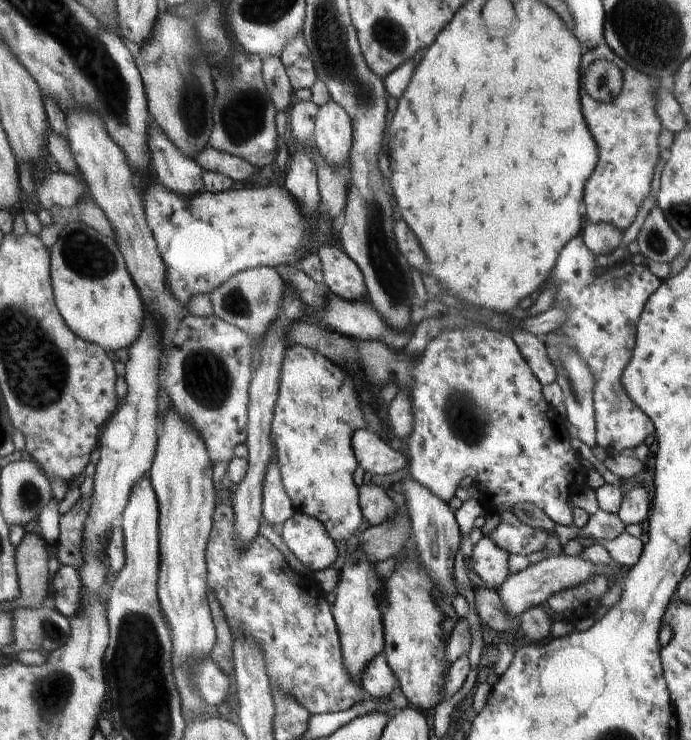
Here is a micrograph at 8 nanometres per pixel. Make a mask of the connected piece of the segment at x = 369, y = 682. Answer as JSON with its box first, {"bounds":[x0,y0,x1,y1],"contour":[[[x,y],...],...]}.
{"bounds":[360,653,396,699],"contour":[[[384,653],[377,656],[365,668],[365,672],[360,676],[360,683],[364,692],[373,698],[388,699],[389,694],[394,690],[396,677],[394,672],[390,670],[390,666],[384,658]]]}

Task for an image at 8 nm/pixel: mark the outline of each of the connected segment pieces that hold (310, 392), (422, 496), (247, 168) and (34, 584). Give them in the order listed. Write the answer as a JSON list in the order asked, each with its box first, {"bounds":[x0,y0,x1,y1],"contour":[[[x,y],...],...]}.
[{"bounds":[271,344,366,543],"contour":[[[299,344],[287,346],[284,360],[280,366],[280,384],[278,384],[278,398],[274,406],[271,422],[271,439],[275,450],[274,459],[281,469],[282,484],[293,501],[293,508],[301,513],[307,513],[321,521],[329,531],[333,540],[352,543],[352,534],[356,534],[358,526],[362,524],[360,514],[361,504],[358,504],[358,492],[354,484],[354,470],[358,468],[350,434],[356,430],[366,430],[362,398],[358,406],[358,390],[364,386],[346,373],[339,365],[334,364],[321,352]]]},{"bounds":[400,478,460,603],"contour":[[[404,478],[400,482],[402,500],[406,506],[406,512],[410,519],[411,540],[418,550],[418,558],[422,560],[426,572],[438,582],[438,590],[446,592],[449,603],[458,593],[458,588],[454,588],[455,577],[453,576],[454,556],[460,544],[460,527],[454,517],[454,510],[444,500],[434,496],[430,490],[420,481],[411,478]]]},{"bounds":[196,146,259,182],"contour":[[[212,146],[206,147],[200,156],[196,156],[196,162],[204,171],[219,172],[231,178],[233,182],[250,180],[259,170],[250,162],[230,153],[214,150]]]},{"bounds":[15,533,52,608],"contour":[[[26,533],[18,550],[18,570],[21,577],[22,596],[15,607],[42,608],[50,596],[52,552],[44,536]]]}]

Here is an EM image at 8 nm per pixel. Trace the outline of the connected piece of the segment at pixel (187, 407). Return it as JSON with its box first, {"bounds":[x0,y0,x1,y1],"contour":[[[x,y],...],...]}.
{"bounds":[166,314,254,466],"contour":[[[187,314],[181,320],[169,363],[166,364],[166,390],[172,396],[174,408],[197,429],[198,436],[205,441],[214,466],[219,462],[230,462],[235,457],[237,448],[248,442],[249,387],[253,380],[249,369],[251,342],[254,340],[249,338],[248,333],[214,314],[207,317]]]}

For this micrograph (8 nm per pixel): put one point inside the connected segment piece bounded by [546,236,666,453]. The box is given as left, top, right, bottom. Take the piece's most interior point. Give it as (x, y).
(603, 311)

